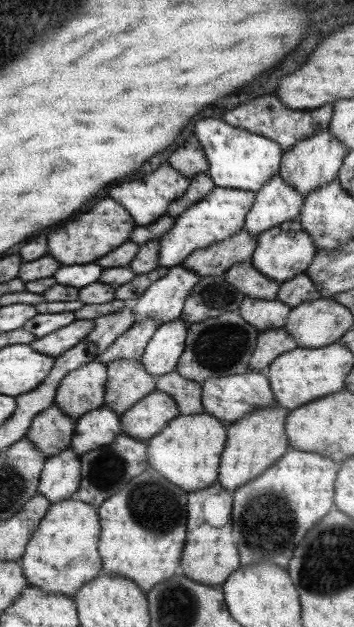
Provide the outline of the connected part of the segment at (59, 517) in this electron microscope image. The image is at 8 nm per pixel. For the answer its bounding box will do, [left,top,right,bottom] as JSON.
[19,497,102,598]

